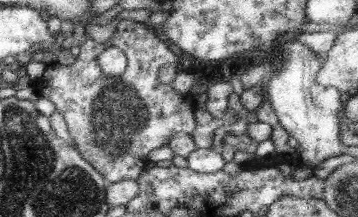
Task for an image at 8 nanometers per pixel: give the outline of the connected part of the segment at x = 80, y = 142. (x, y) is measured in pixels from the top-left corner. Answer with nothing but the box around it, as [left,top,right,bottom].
[33,20,195,184]

